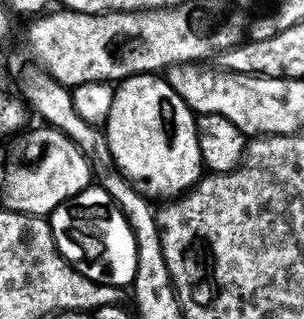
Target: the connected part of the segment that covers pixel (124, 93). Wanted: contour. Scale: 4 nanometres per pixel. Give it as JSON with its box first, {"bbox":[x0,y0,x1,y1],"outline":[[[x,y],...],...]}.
{"bbox":[106,74,205,201],"outline":[[[159,74],[131,76],[115,88],[106,134],[110,153],[121,175],[134,184],[136,191],[149,200],[176,201],[188,195],[205,174],[204,158],[198,141],[197,116],[192,108],[178,97],[167,78]]]}

